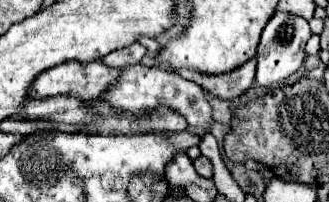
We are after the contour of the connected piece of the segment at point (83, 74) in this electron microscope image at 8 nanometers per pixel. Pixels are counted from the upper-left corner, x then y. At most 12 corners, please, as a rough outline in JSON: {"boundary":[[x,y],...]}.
{"boundary":[[75,61],[47,69],[31,97],[95,99],[119,69],[103,61]]}

